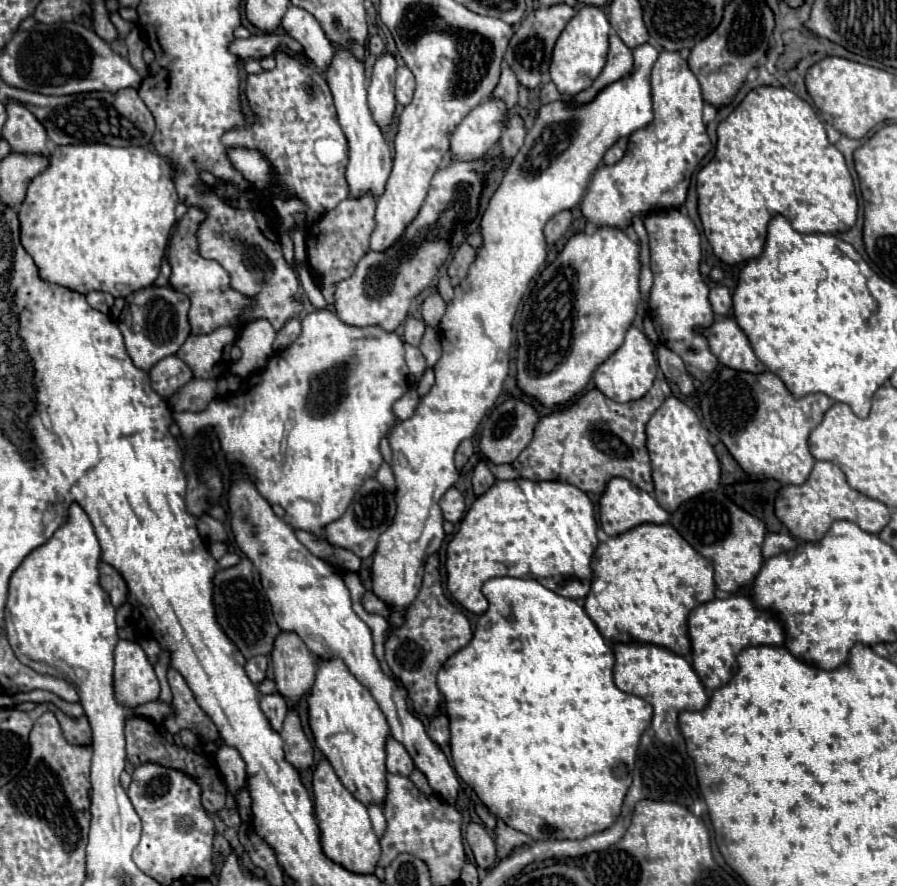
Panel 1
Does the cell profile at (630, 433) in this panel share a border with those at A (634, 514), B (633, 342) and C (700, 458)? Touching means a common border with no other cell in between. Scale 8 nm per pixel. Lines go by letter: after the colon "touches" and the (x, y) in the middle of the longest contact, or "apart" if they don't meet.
A: touches (628, 481)
B: touches (625, 401)
C: touches (646, 446)

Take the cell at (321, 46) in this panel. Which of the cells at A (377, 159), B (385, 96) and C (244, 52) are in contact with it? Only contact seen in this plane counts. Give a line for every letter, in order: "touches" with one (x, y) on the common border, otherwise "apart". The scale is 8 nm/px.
A: touches (329, 59)
B: apart
C: touches (295, 39)

